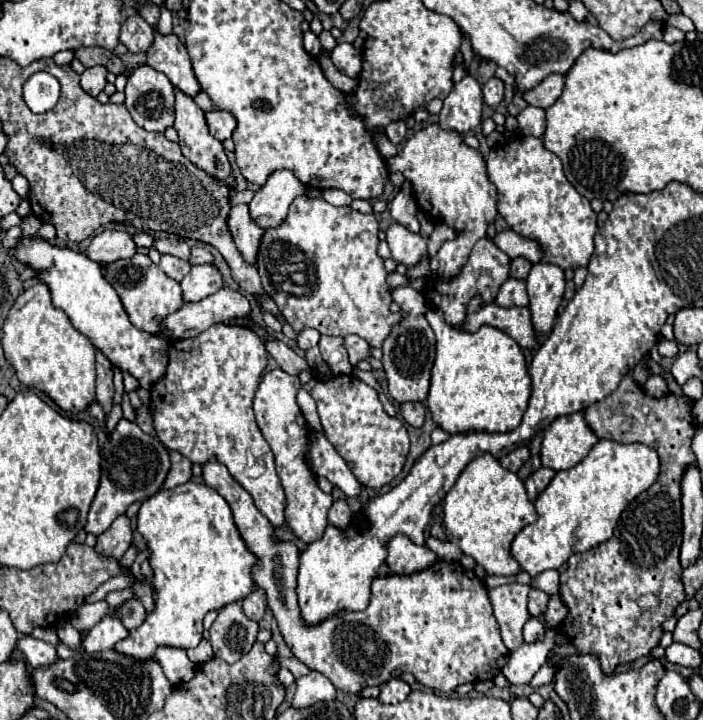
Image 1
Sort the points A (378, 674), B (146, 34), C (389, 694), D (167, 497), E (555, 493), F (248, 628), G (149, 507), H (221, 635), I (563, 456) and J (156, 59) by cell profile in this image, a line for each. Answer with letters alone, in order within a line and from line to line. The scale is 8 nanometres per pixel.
A
B
C
D G
E
F H
I
J

